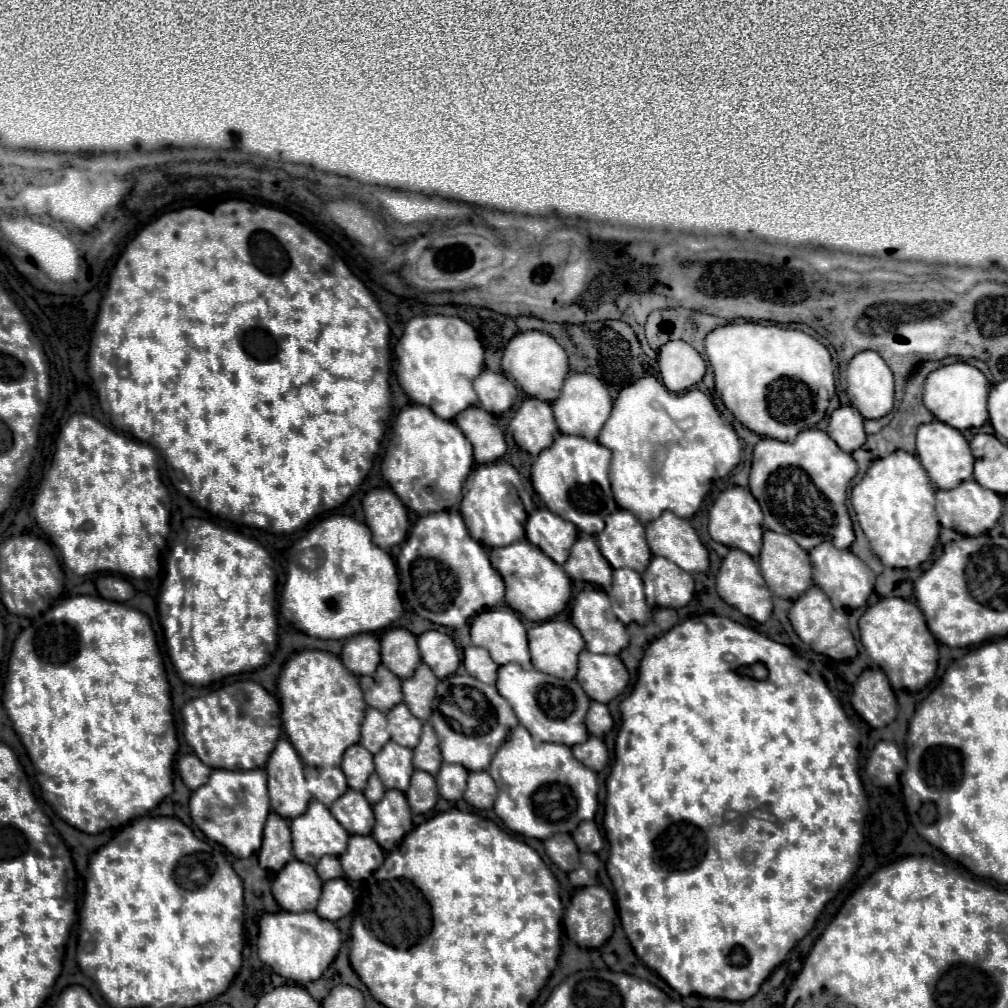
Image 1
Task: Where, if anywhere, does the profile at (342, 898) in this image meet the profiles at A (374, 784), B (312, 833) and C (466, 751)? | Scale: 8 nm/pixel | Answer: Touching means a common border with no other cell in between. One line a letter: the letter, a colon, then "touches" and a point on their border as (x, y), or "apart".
A: apart
B: apart
C: apart

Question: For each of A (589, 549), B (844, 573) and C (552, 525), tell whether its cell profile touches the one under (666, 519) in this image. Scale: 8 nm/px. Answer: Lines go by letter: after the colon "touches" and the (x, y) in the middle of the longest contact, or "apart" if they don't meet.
A: apart
B: apart
C: apart

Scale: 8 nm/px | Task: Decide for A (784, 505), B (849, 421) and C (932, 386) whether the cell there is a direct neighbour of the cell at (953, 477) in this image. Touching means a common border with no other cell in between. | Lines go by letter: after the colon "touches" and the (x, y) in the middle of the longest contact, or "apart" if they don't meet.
A: apart
B: apart
C: touches (947, 424)

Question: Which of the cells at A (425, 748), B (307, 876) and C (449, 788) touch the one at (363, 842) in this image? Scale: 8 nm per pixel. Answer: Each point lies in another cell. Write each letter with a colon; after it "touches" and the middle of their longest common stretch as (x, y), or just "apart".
A: apart
B: apart
C: apart

